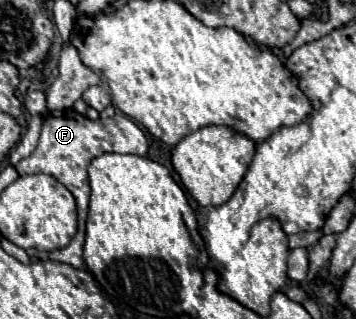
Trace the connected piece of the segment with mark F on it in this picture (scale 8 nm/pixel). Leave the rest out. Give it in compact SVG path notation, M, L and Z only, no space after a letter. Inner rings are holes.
M60 110L52 112L44 120L44 128L40 134L40 142L28 158L20 160L16 164L16 172L20 176L28 174L50 174L54 176L60 184L64 184L78 204L78 232L76 232L72 242L66 248L52 250L50 260L70 264L72 268L82 268L82 246L84 246L84 220L88 214L88 198L90 198L90 186L88 186L88 174L86 168L92 158L104 154L104 152L116 152L116 154L136 154L136 156L146 156L148 152L148 140L144 140L144 132L122 112L116 112L112 118L106 122L102 120L90 120L76 110Z

